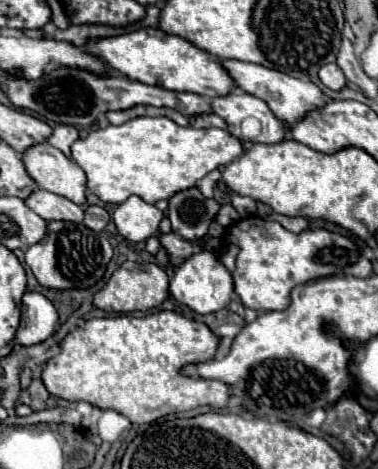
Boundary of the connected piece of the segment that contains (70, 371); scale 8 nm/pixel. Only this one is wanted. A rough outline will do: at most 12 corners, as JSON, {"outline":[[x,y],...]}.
{"outline":[[174,311],[88,319],[46,361],[66,401],[152,423],[228,385],[218,337]]}

